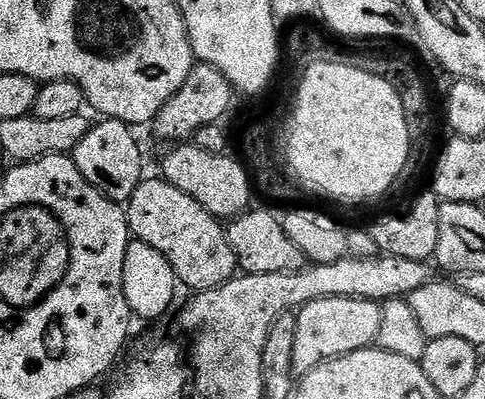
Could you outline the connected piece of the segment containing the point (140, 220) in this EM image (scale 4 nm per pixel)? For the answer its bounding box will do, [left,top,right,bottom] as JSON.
[126,179,237,291]

